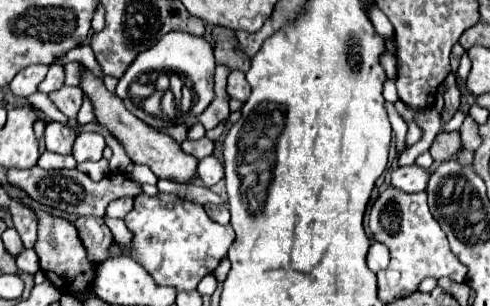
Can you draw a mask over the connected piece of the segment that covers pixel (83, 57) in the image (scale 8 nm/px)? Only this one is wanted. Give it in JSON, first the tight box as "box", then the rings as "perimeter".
{"box":[57,45,103,77],"perimeter":[[[79,45],[79,47],[75,47],[75,49],[69,49],[69,51],[65,53],[65,57],[61,57],[57,63],[65,65],[65,63],[69,63],[69,61],[79,61],[79,63],[87,65],[93,73],[97,73],[99,77],[103,77],[101,67],[97,67],[95,61],[93,61],[93,51],[91,51],[89,45]]]}

